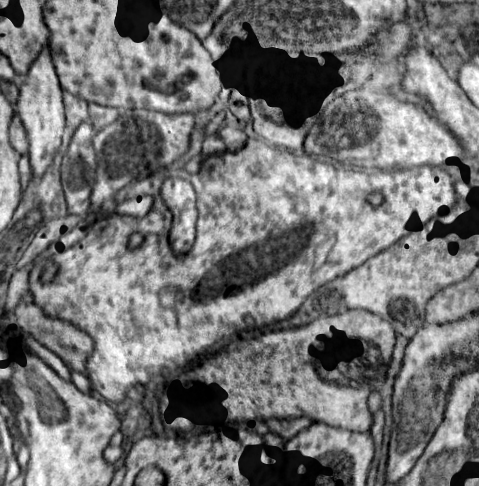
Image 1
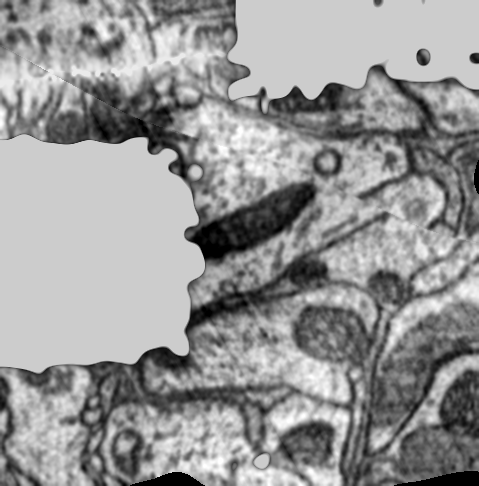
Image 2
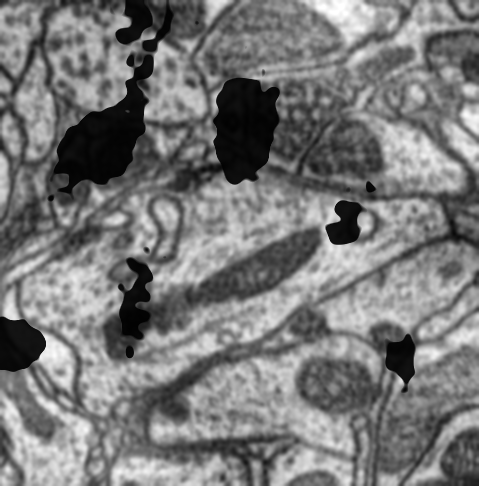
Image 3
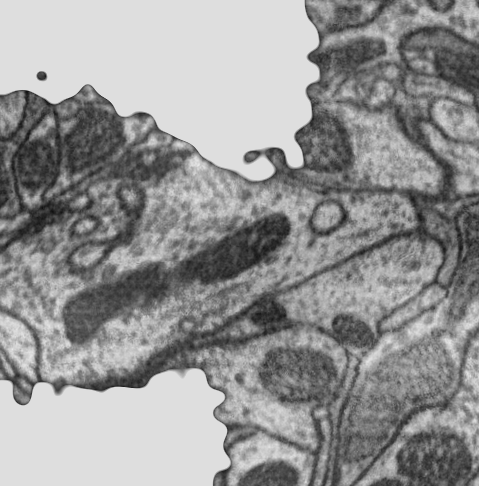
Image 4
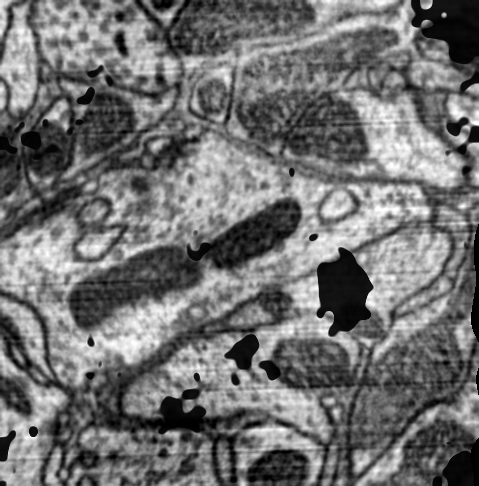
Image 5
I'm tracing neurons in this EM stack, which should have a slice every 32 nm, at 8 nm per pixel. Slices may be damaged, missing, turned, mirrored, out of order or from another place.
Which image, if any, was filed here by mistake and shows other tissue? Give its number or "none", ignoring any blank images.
none

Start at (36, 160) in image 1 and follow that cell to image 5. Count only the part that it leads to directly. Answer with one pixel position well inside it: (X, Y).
(20, 65)

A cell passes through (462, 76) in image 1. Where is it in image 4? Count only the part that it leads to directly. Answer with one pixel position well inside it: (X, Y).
(461, 123)

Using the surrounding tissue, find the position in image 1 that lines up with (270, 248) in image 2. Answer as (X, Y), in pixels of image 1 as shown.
(286, 278)

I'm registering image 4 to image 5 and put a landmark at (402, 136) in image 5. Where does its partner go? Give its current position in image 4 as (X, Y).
(391, 146)

